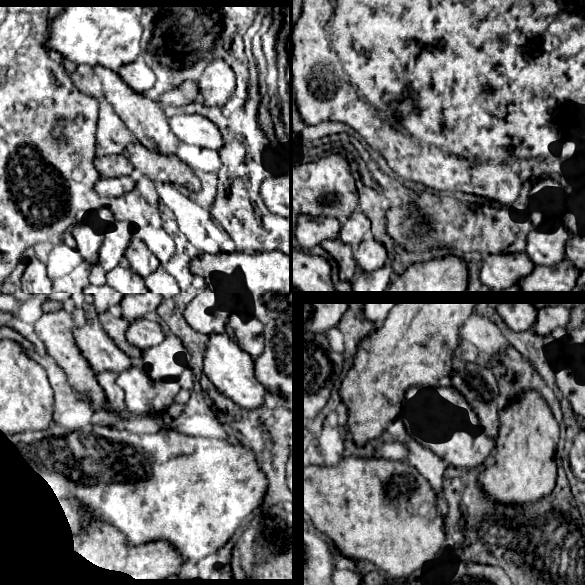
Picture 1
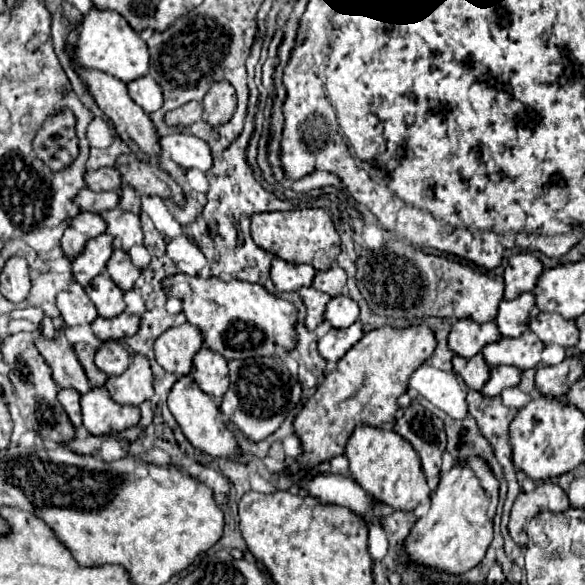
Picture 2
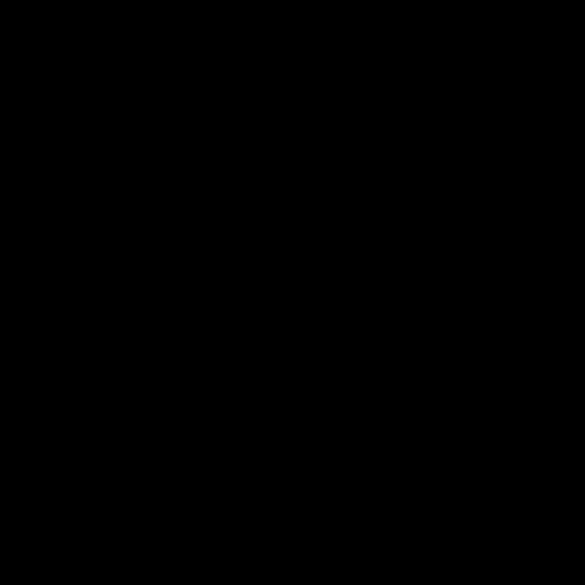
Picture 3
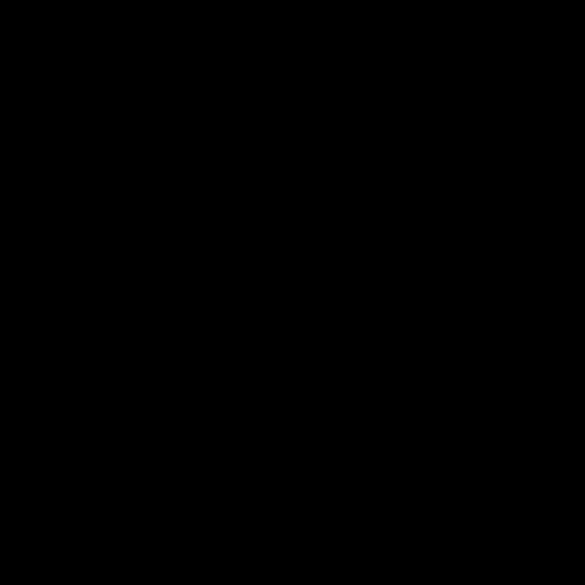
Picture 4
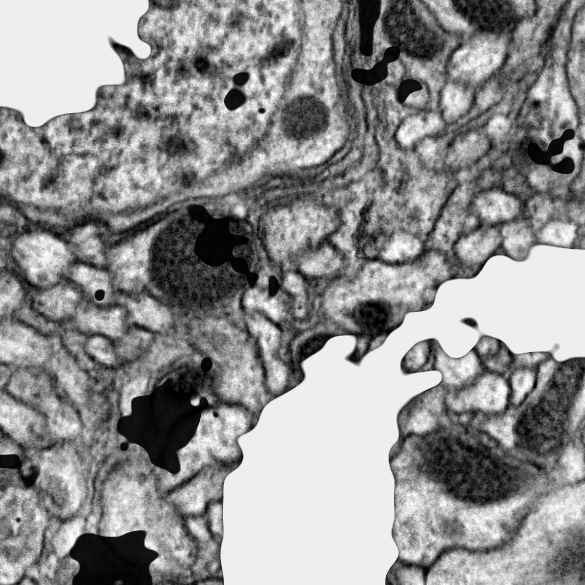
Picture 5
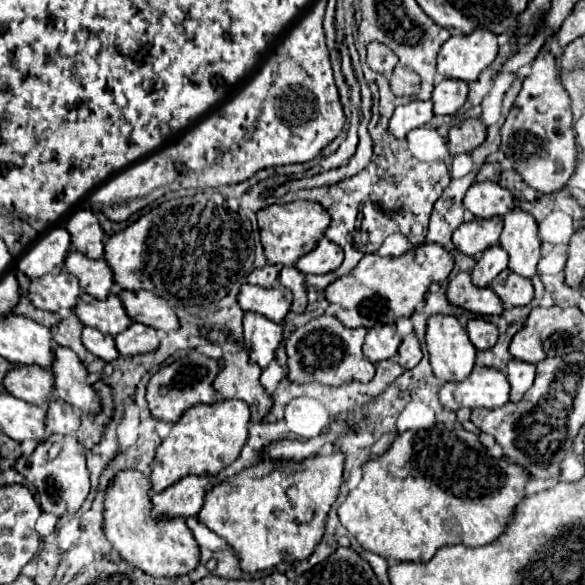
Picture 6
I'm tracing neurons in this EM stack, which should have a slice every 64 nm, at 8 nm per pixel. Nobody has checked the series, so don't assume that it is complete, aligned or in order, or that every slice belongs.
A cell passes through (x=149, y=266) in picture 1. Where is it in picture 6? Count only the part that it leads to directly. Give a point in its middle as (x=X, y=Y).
(x=472, y=238)

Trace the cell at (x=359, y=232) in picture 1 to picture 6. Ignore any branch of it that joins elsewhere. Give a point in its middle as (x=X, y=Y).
(x=266, y=277)

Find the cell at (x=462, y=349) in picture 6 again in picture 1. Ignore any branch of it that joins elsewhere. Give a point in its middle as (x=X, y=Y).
(x=165, y=362)

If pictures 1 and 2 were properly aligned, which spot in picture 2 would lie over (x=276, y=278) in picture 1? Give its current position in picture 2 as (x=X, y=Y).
(x=254, y=309)

